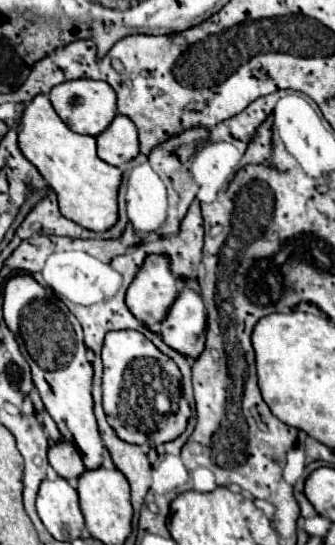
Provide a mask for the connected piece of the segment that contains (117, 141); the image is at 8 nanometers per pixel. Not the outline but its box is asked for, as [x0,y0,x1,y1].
[97,115,139,167]

